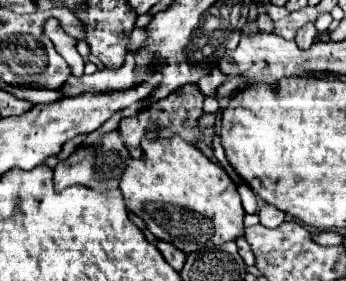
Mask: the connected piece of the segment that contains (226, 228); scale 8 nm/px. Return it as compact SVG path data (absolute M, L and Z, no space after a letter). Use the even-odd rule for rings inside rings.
M180 135L152 141L142 137L140 147L142 157L126 161L118 187L124 193L126 207L146 221L150 233L184 253L218 247L224 241L244 235L246 213L226 171L208 161Z

